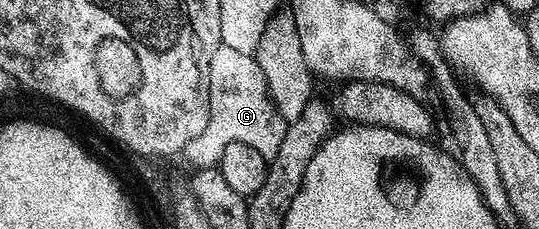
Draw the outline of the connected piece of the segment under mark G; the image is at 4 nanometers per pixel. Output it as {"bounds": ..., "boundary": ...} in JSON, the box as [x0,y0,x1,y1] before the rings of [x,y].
{"bounds":[184,45,284,162],"boundary":[[[220,45],[208,65],[208,78],[220,88],[210,104],[205,130],[184,148],[186,162],[192,158],[192,148],[220,148],[225,153],[226,146],[232,142],[246,142],[260,150],[266,158],[276,155],[284,137],[283,131],[276,126],[278,116],[276,106],[268,91],[267,80],[251,54],[238,52],[226,45]]]}

